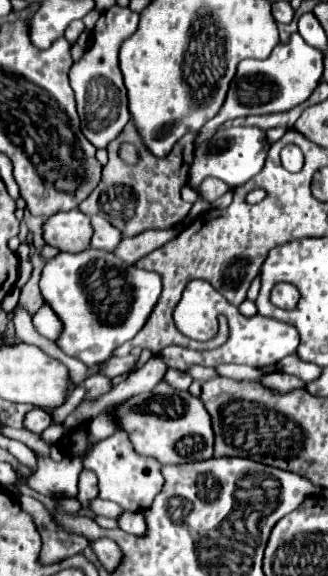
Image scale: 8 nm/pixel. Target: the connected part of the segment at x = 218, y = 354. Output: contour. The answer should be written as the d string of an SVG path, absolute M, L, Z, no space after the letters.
M226 302L224 314L228 316L228 322L230 322L230 338L222 348L212 350L212 352L198 352L198 350L190 350L184 346L166 346L164 350L158 352L162 362L180 372L186 372L194 364L210 366L210 368L216 368L220 364L246 364L246 366L254 366L254 368L268 368L268 366L278 364L284 356L296 352L296 348L298 348L300 336L292 324L280 322L276 318L266 318L260 314L246 318L240 314L238 306L232 306L230 302Z

